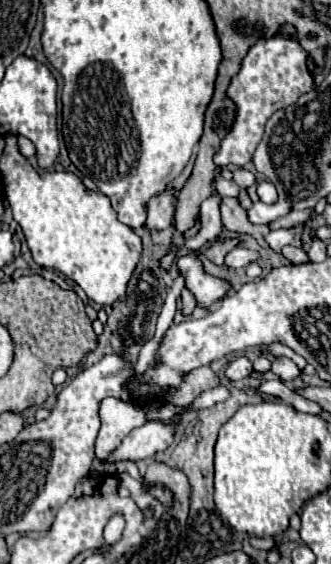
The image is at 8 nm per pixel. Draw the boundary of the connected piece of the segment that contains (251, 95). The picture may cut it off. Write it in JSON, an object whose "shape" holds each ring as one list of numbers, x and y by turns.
{"shape":[[287,24,281,26,275,36,259,38,251,46,251,50,241,62,239,72,231,78,231,84,227,86,227,98,235,102,237,112,235,112,235,122,227,130,225,138,219,144,219,150,213,156,217,168,221,170,223,166,229,164,243,168,247,164,247,152,253,152,261,142,265,122,271,118,271,114,275,110,281,110,283,106,295,104,299,96,311,90,313,90,313,74,307,68,307,52,295,40,295,26]]}

